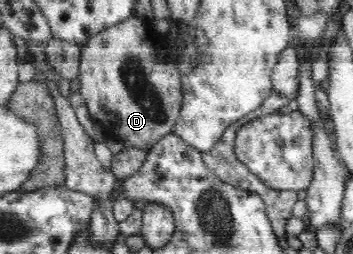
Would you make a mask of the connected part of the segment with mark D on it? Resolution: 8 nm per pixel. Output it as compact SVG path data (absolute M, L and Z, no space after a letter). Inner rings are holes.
M134 16L114 27L108 27L91 36L81 45L78 80L79 93L84 98L93 120L97 120L108 138L122 141L126 148L151 149L164 136L173 133L183 104L182 76L171 56L166 56L160 46L162 33L144 26L142 19Z

